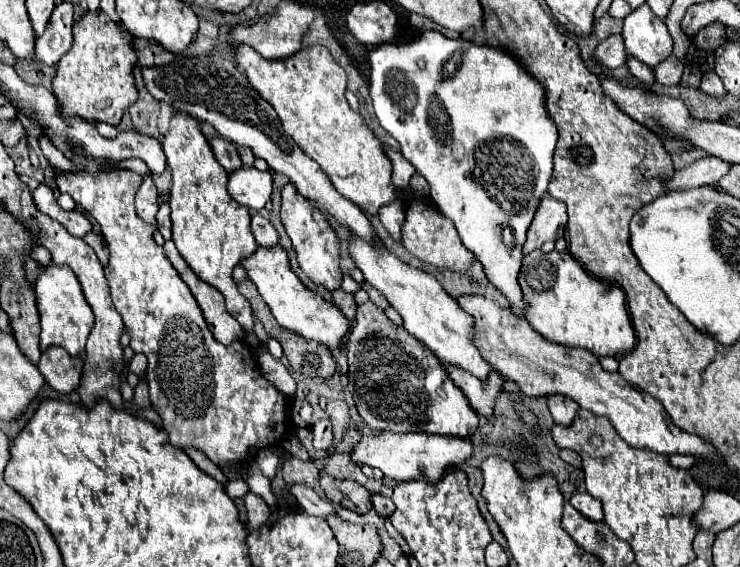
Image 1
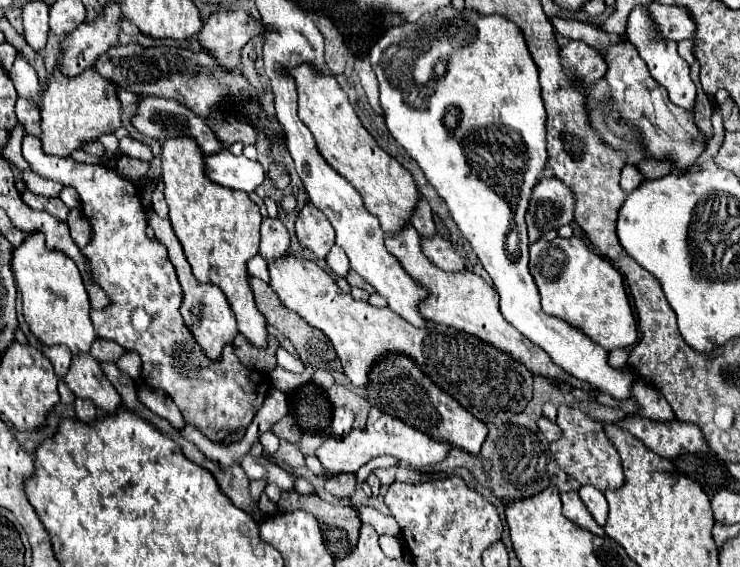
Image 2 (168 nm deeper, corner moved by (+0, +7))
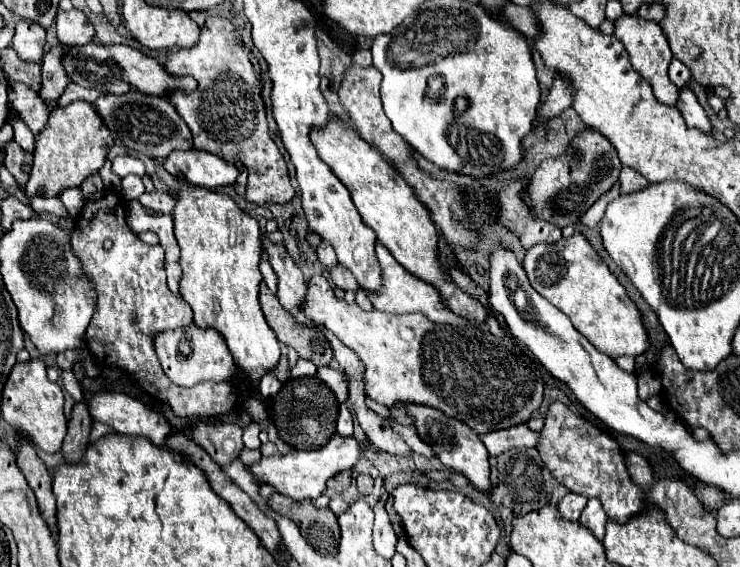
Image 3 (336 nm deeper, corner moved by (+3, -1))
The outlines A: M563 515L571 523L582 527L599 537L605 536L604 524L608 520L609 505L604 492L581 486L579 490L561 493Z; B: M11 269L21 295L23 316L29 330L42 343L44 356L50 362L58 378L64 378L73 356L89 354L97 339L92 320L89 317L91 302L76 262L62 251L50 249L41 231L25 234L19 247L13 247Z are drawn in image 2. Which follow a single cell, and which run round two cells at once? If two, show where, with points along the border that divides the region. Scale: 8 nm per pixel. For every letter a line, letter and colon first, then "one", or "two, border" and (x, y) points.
A: two, border (578, 490), (577, 493), (590, 516), (602, 528)
B: two, border (43, 346), (64, 345), (73, 355)

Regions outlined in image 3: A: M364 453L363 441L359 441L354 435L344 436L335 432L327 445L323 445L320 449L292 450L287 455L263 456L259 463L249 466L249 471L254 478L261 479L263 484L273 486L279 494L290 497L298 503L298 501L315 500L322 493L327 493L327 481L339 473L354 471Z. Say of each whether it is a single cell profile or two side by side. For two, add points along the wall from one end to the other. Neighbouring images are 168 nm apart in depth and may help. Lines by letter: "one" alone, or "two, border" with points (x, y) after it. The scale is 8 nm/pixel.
A: one

